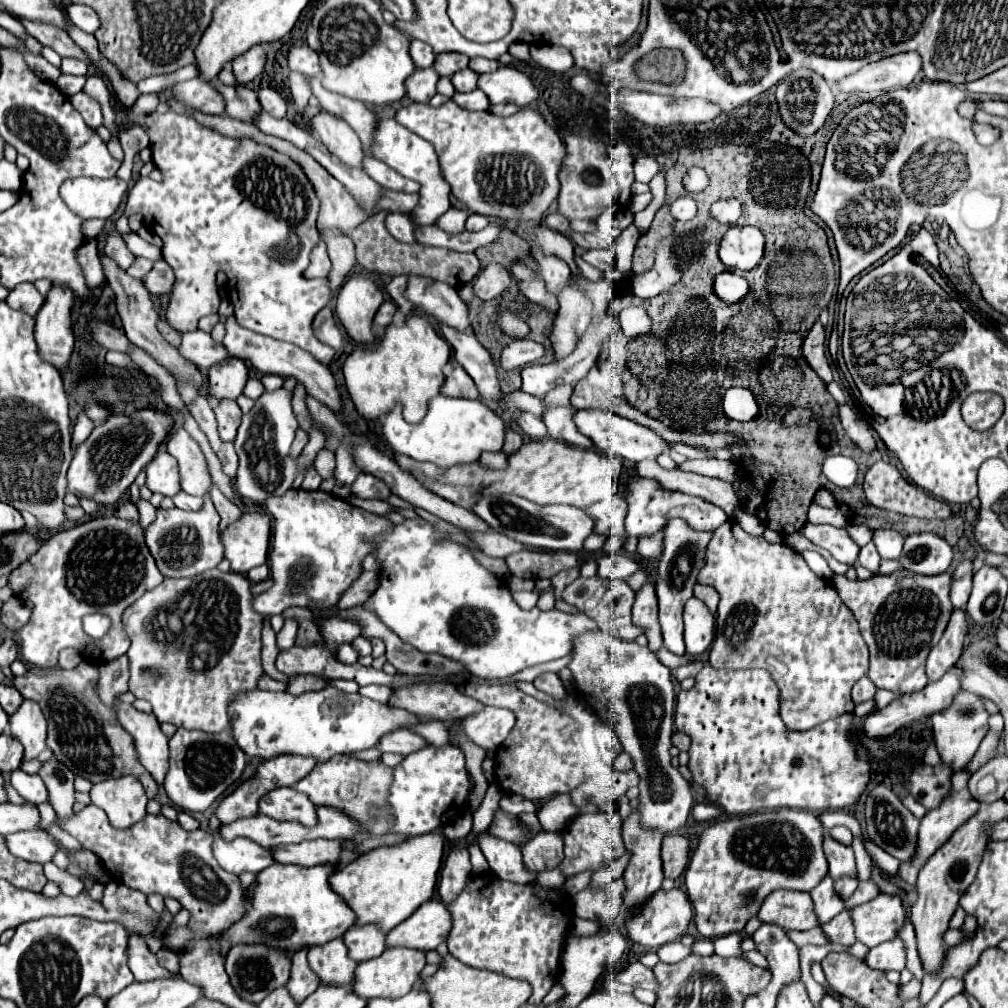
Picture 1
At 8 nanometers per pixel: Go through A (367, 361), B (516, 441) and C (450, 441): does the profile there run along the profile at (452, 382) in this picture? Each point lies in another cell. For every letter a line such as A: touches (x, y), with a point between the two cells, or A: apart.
A: touches (443, 380)
B: apart
C: touches (458, 397)

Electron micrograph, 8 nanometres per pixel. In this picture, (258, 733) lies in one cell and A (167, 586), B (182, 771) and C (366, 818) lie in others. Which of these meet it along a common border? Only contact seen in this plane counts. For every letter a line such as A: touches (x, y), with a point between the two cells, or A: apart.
A: touches (235, 700)
B: touches (238, 744)
C: touches (333, 756)

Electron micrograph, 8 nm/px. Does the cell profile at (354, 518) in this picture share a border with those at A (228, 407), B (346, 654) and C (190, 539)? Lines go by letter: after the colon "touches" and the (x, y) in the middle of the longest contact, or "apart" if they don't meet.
A: apart
B: apart
C: apart

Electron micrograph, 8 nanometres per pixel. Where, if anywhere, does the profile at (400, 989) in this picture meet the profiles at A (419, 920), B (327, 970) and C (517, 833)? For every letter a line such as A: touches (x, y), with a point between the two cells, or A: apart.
A: touches (407, 946)
B: touches (354, 973)
C: apart

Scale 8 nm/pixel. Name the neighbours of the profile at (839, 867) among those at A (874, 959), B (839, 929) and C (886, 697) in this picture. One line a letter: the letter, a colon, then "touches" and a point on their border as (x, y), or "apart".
A: apart
B: apart
C: apart

